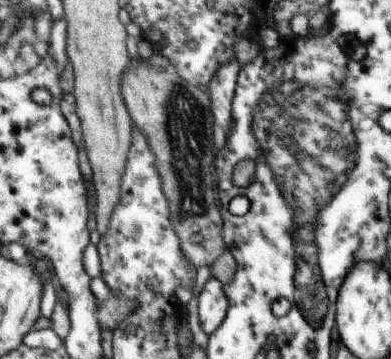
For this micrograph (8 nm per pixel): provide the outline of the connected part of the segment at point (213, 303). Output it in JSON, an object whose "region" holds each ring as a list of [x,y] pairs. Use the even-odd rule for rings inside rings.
{"region":[[[210,277],[198,293],[198,321],[200,329],[206,335],[212,333],[222,323],[228,309],[228,299],[222,286],[217,279]]]}

